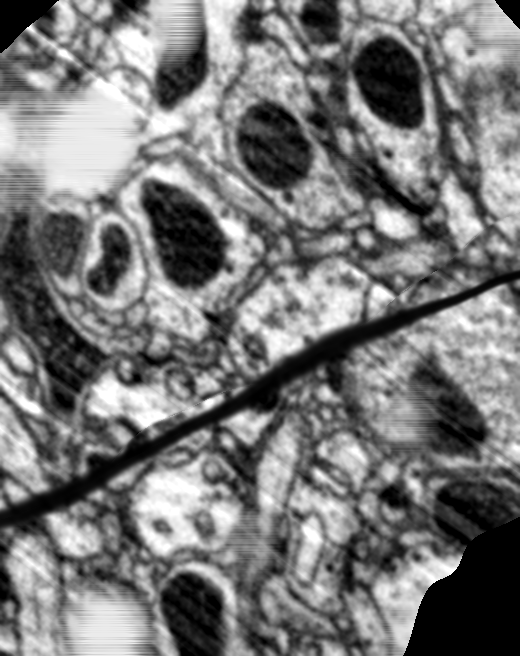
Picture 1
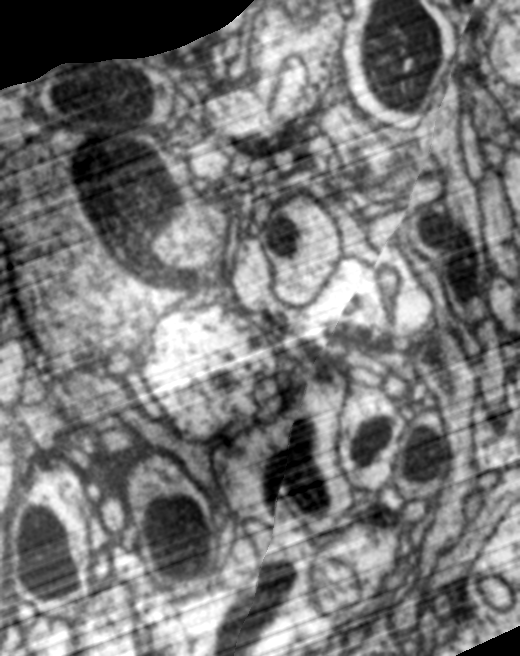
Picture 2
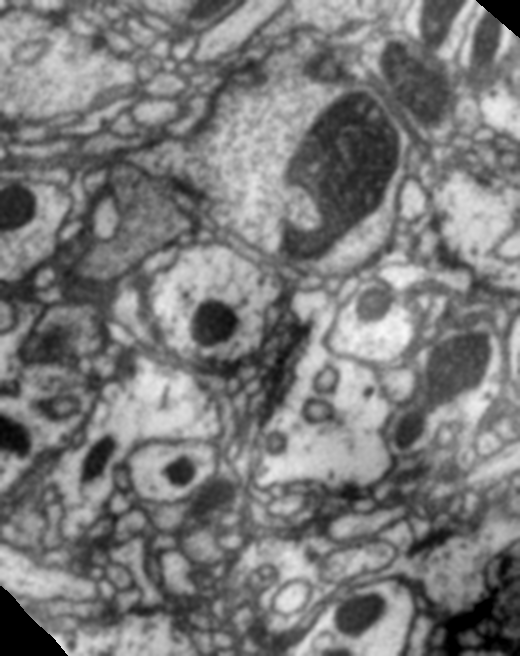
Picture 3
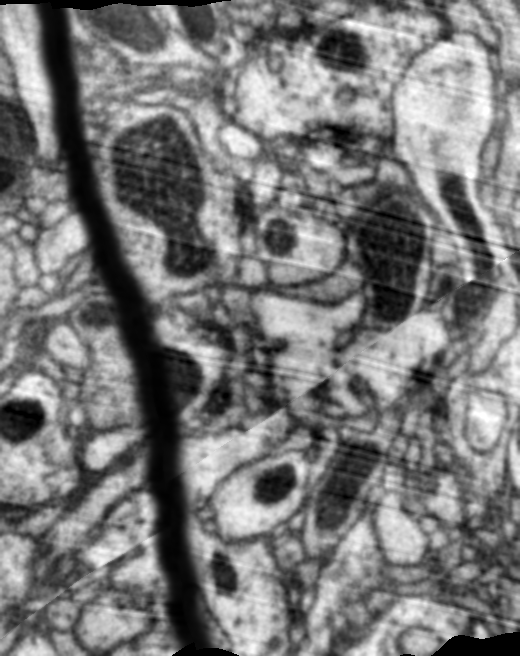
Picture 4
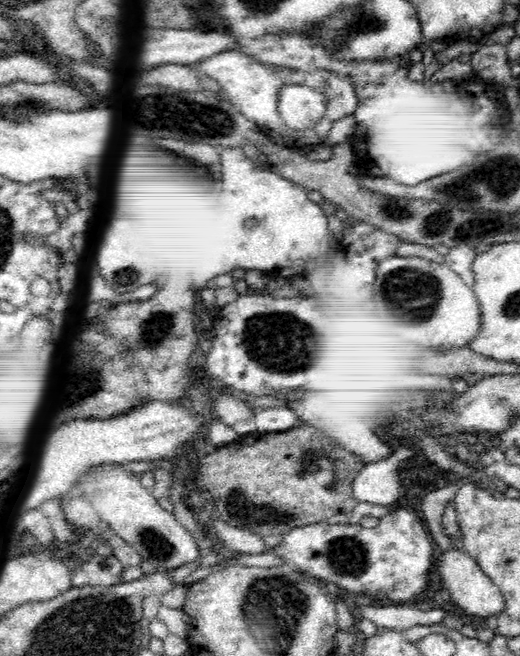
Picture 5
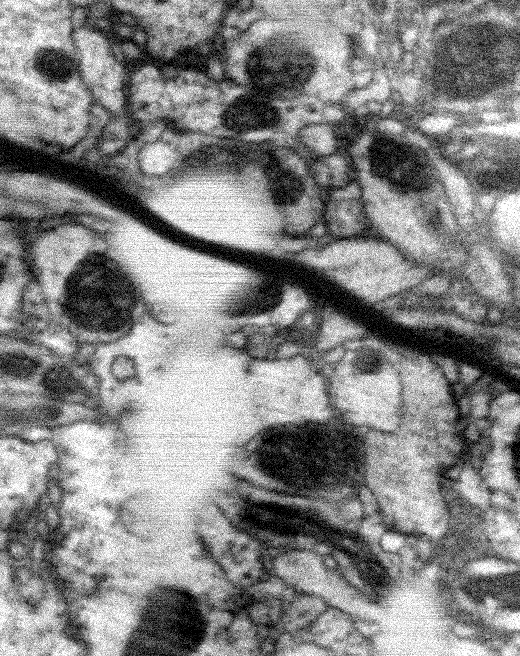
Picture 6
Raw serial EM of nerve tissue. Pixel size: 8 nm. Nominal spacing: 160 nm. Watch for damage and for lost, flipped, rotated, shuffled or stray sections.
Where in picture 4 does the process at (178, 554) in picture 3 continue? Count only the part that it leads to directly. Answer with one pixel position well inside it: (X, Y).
(404, 544)

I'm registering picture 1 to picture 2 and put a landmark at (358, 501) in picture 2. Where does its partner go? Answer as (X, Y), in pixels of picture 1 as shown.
(110, 193)

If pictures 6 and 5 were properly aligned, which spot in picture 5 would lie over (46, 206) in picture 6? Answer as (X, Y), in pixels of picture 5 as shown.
(495, 370)

